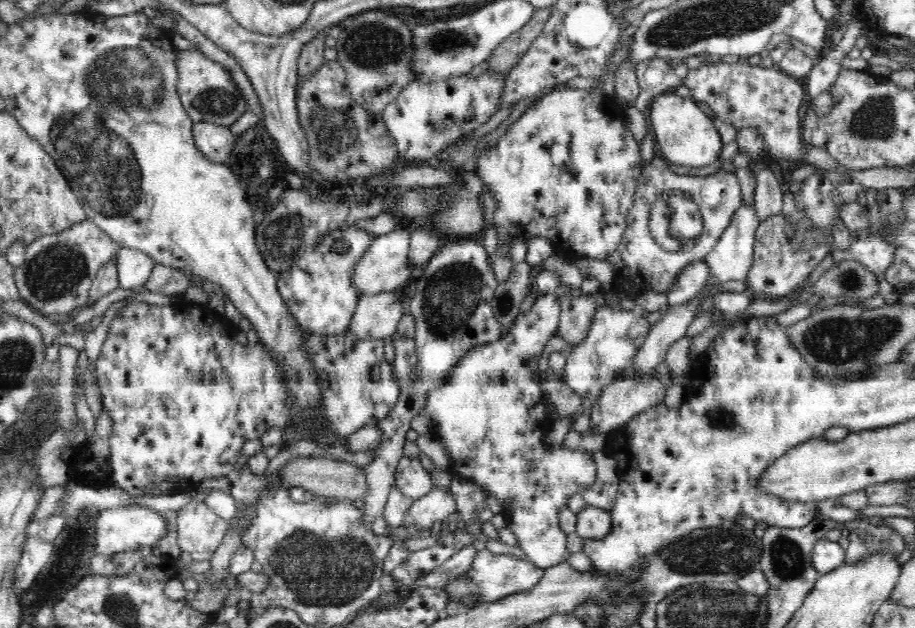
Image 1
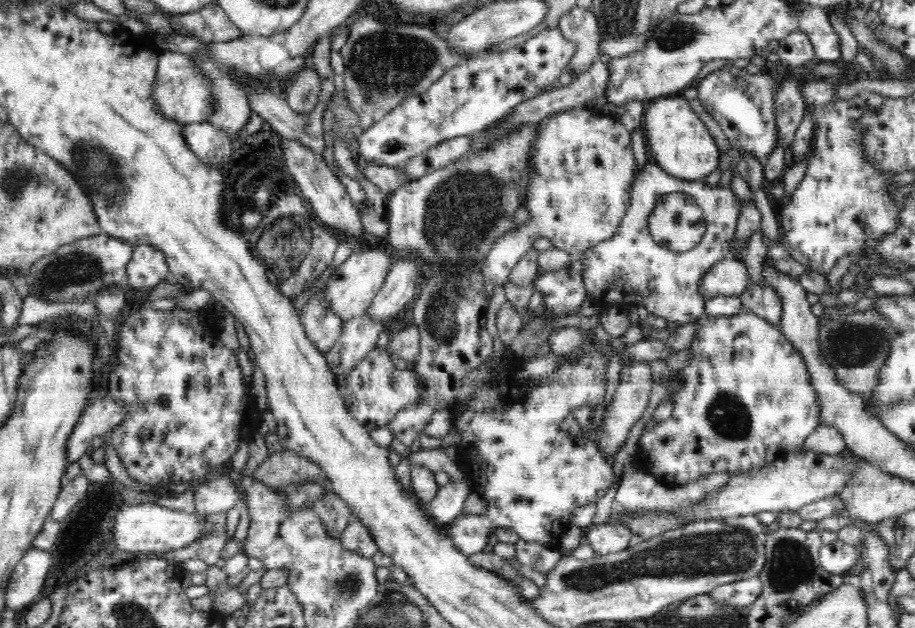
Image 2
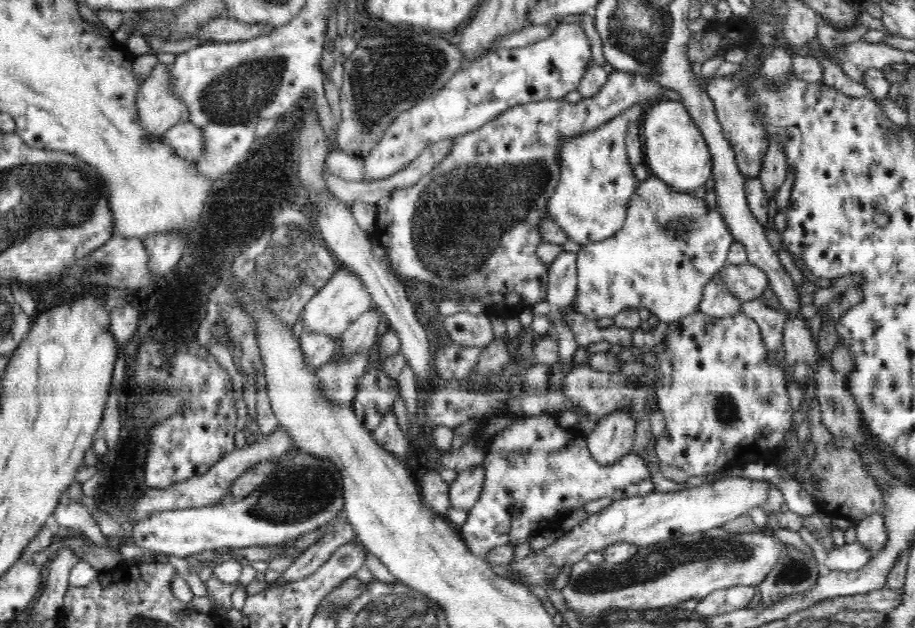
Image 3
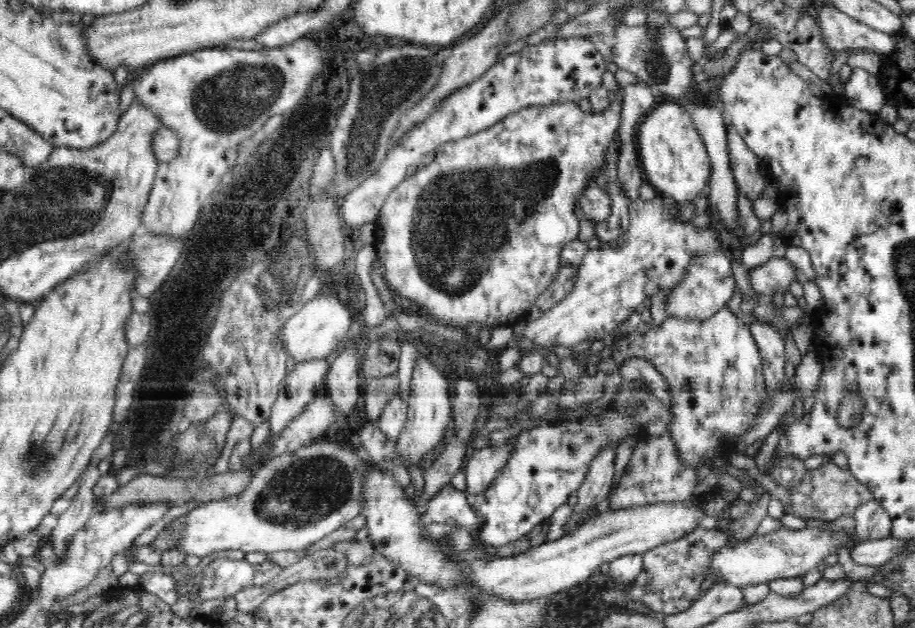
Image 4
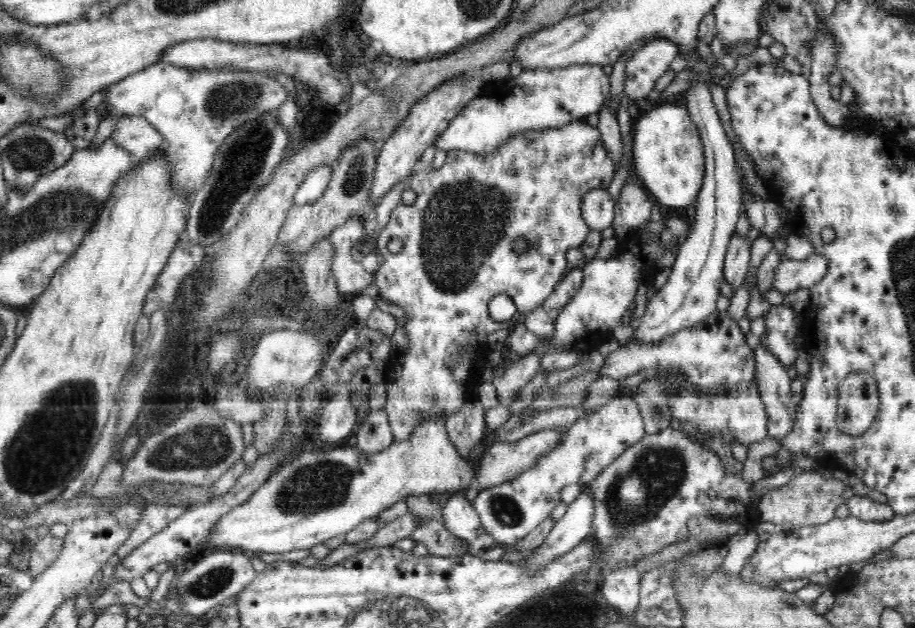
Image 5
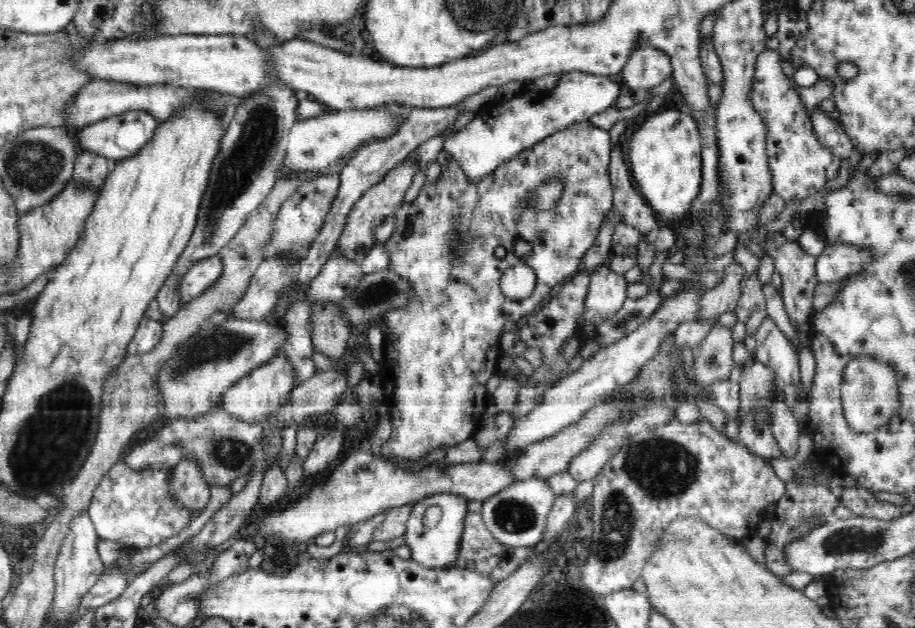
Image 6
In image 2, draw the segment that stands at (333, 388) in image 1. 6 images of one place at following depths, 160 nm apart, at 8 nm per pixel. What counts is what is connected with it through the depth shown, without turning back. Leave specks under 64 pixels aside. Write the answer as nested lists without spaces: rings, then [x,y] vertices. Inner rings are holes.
[[[373,348],[342,380],[337,380],[337,389],[344,399],[348,415],[362,424],[369,432],[387,426],[400,410],[423,399],[416,385],[415,371],[396,369],[387,348]]]

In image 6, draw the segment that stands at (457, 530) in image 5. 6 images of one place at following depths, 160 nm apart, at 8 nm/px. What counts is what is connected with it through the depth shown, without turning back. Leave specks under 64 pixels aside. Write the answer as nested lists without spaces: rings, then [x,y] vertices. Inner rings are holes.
[[[471,511],[465,514],[459,548],[460,552],[458,552],[456,566],[459,568],[470,568],[471,570],[490,575],[494,579],[494,584],[509,577],[510,574],[514,574],[518,570],[518,566],[522,566],[524,562],[530,562],[530,560],[534,560],[538,556],[534,547],[512,548],[498,542],[484,524],[482,515]]]

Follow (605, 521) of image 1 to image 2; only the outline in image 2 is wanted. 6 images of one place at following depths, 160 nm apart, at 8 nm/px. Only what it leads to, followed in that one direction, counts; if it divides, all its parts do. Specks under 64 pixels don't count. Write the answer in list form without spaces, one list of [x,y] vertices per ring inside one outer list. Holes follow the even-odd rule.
[[[609,521],[603,524],[590,524],[585,542],[601,555],[616,554],[629,548],[631,540],[634,540],[633,536],[626,525],[618,521]]]

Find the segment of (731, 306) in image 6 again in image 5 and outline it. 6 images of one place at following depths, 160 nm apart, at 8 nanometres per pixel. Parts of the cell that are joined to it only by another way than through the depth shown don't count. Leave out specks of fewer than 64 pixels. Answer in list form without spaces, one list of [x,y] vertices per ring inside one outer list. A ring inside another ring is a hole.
[[[735,233],[731,236],[724,262],[723,278],[735,290],[747,280],[750,268],[750,240],[746,235]]]

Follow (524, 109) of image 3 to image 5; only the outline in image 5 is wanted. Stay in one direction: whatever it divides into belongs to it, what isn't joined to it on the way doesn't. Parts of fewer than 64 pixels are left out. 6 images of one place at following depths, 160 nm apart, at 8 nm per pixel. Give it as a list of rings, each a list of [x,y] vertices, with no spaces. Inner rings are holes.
[[[578,120],[554,128],[532,129],[512,135],[494,152],[483,157],[470,151],[449,150],[441,168],[420,169],[410,178],[410,190],[416,192],[416,199],[412,205],[404,205],[401,200],[392,210],[388,224],[380,231],[377,238],[377,249],[380,250],[380,254],[383,256],[383,262],[374,274],[375,280],[373,285],[373,289],[382,296],[382,299],[402,307],[406,311],[406,317],[408,317],[404,325],[407,334],[409,334],[409,347],[406,351],[398,353],[399,365],[395,370],[392,370],[391,376],[385,381],[387,402],[384,410],[388,420],[390,420],[390,429],[392,434],[394,434],[394,442],[402,442],[402,440],[410,438],[410,434],[414,434],[414,428],[420,424],[420,419],[426,418],[426,416],[436,416],[446,420],[450,414],[456,414],[456,411],[459,411],[466,401],[478,400],[477,386],[481,382],[474,379],[474,369],[481,365],[480,358],[483,358],[488,350],[486,343],[488,334],[492,334],[496,330],[502,330],[502,328],[510,329],[518,325],[522,314],[529,313],[533,308],[540,306],[554,292],[558,282],[565,277],[565,274],[570,269],[566,267],[568,266],[566,251],[570,250],[570,248],[578,248],[591,231],[581,217],[582,199],[589,190],[607,190],[614,173],[612,154],[610,154],[610,151],[606,149],[606,145],[602,142],[600,131],[597,127],[586,123],[585,120]],[[392,238],[400,238],[403,242],[402,250],[396,254],[388,249],[388,244],[390,244]],[[518,238],[525,238],[530,242],[528,243],[528,248],[522,254],[516,253],[514,245],[512,245]],[[502,294],[508,295],[514,301],[517,311],[510,320],[496,322],[496,320],[490,317],[489,304],[494,296]]]

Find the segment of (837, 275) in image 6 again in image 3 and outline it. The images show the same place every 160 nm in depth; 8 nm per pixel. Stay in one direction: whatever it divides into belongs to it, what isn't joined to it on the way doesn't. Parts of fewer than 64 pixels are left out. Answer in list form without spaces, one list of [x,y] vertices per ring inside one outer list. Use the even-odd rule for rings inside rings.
[[[748,262],[741,265],[726,264],[720,273],[730,294],[742,302],[759,299],[769,287],[766,273]]]

